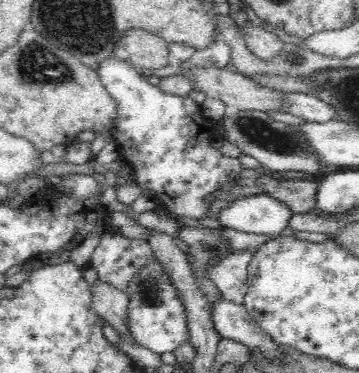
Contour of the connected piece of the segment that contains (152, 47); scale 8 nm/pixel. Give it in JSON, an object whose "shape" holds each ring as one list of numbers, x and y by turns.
{"shape":[[142,29,127,30,115,43,113,54,120,60,130,61,140,71,144,68,164,68,172,62,168,43]]}

